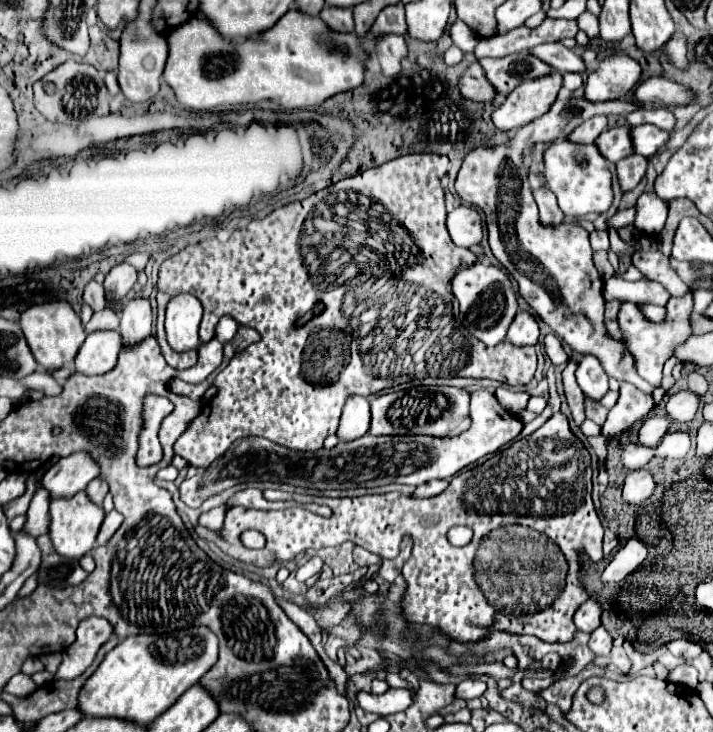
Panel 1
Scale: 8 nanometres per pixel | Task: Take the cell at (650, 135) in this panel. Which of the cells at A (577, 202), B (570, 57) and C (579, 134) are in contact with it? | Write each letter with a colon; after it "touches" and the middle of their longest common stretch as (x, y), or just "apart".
A: apart
B: apart
C: apart

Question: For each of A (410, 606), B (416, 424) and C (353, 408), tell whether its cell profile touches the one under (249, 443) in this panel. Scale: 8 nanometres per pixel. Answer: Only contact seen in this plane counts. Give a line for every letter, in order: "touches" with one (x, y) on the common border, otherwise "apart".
A: touches (463, 469)
B: touches (430, 434)
C: touches (354, 438)

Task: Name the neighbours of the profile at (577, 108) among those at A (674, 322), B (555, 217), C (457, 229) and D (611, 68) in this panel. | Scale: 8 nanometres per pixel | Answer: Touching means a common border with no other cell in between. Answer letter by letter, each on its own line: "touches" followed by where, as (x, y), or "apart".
A: touches (634, 364)
B: touches (538, 213)
C: touches (471, 205)
D: touches (601, 101)

